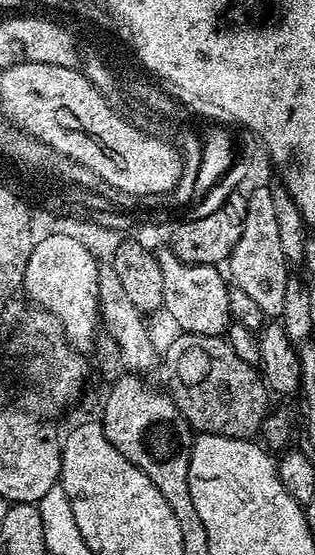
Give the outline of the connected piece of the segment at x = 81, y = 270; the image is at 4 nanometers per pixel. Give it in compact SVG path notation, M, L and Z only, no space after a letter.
M70 234L41 235L36 252L31 252L32 264L28 264L28 292L32 292L40 304L48 304L48 308L60 308L60 313L68 323L68 333L72 336L93 338L100 324L100 264L86 245L84 240L70 238Z

